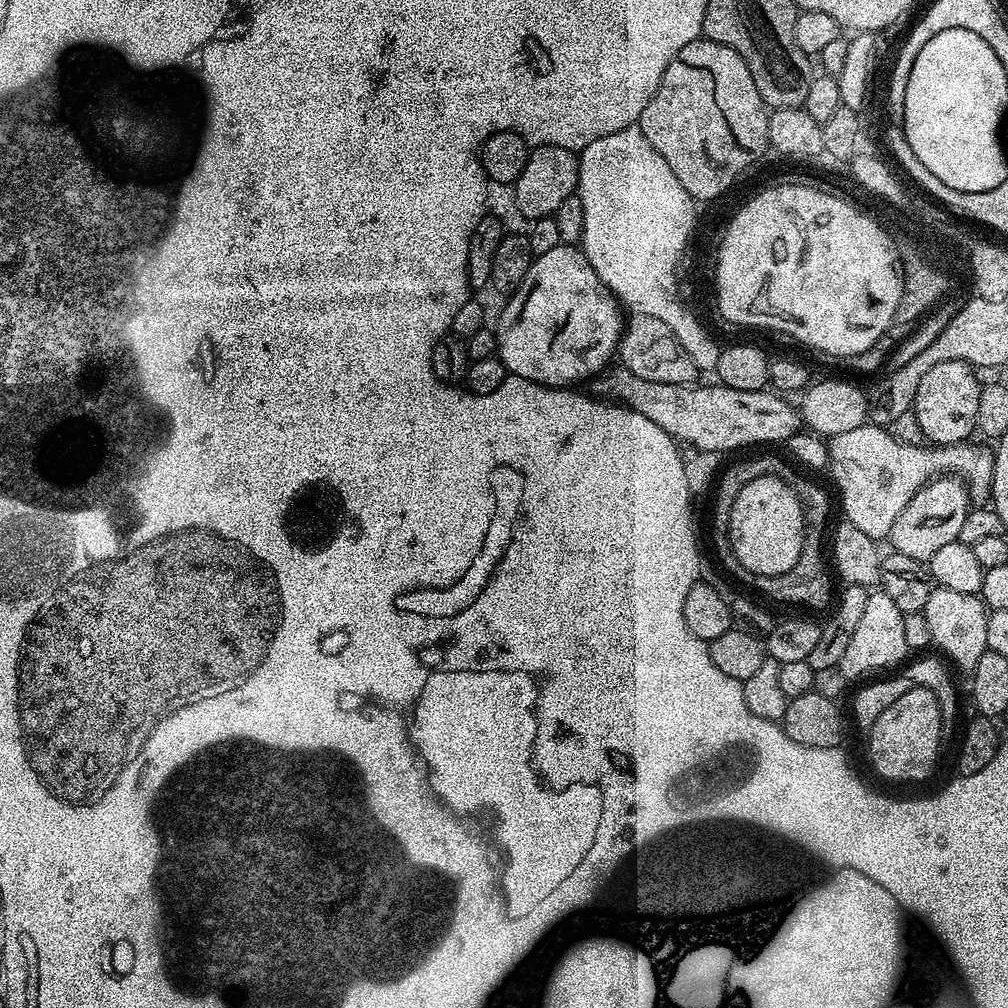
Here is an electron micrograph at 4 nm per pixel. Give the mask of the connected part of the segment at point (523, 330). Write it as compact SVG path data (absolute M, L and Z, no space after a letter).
M562 242L558 246L554 246L554 250L546 250L546 254L535 257L520 288L509 295L506 302L508 305L501 310L500 321L494 324L494 331L496 334L496 356L503 362L504 369L511 375L533 380L535 384L545 384L547 388L568 388L569 386L576 386L579 380L591 381L613 363L622 339L622 316L620 320L622 308L616 297L612 295L612 291L600 281L598 274L594 274L594 266L590 266L590 262L579 247Z

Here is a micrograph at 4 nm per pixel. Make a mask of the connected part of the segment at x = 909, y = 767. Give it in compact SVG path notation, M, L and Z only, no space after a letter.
M915 687L907 691L898 702L889 707L874 722L872 728L867 729L868 760L872 768L884 780L924 780L932 772L936 759L940 756L942 739L942 718L940 717L940 702L938 696L930 689Z

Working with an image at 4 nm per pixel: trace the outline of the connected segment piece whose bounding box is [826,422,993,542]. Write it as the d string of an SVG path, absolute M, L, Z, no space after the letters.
M871 422L831 437L826 444L826 460L830 466L832 463L832 476L840 491L840 504L848 515L847 523L858 526L872 540L883 541L894 522L898 522L898 514L906 510L906 502L941 474L951 474L963 481L973 501L987 501L992 491L993 453L972 443L904 445L891 436L887 427Z

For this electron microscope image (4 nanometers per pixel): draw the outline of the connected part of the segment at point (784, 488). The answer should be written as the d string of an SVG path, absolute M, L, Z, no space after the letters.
M756 476L748 480L746 486L734 498L734 506L728 515L728 540L732 543L732 552L736 556L737 565L745 568L752 576L781 576L786 574L798 562L804 545L804 519L802 506L794 494L794 490L777 476Z

